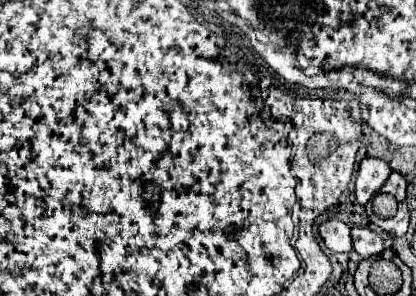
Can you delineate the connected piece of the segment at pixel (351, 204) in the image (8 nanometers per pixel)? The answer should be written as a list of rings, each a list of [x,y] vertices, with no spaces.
[[[352,173],[352,179],[350,179],[350,183],[348,183],[348,187],[346,187],[346,189],[344,189],[344,191],[342,191],[342,195],[340,195],[340,197],[338,197],[338,203],[334,203],[334,205],[332,205],[332,207],[328,207],[328,209],[326,209],[326,211],[324,211],[324,213],[320,213],[320,215],[318,215],[318,217],[316,217],[316,219],[314,219],[314,223],[312,223],[312,235],[314,235],[314,239],[316,239],[316,243],[318,243],[318,245],[320,245],[320,241],[322,241],[322,245],[320,245],[320,249],[322,249],[322,251],[324,251],[324,255],[326,255],[326,257],[328,257],[328,253],[330,253],[330,250],[328,250],[325,247],[323,239],[321,237],[320,237],[320,239],[318,239],[318,237],[316,237],[316,233],[318,233],[318,227],[321,223],[323,223],[324,221],[333,219],[333,218],[340,219],[349,225],[358,225],[358,226],[369,227],[370,229],[372,229],[372,231],[374,231],[375,233],[378,233],[378,235],[382,236],[384,243],[385,243],[384,244],[385,248],[388,248],[388,247],[386,247],[386,239],[388,239],[388,237],[392,237],[392,236],[388,235],[388,233],[386,233],[383,229],[381,229],[380,227],[378,227],[377,225],[372,223],[368,218],[368,215],[365,211],[364,206],[360,205],[356,201],[356,196],[354,193],[356,174],[357,173]]]

